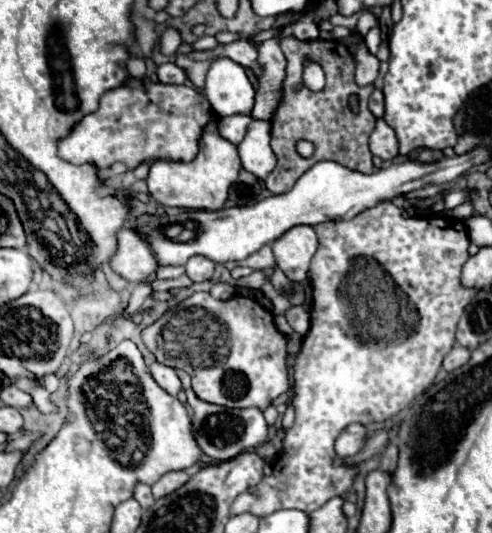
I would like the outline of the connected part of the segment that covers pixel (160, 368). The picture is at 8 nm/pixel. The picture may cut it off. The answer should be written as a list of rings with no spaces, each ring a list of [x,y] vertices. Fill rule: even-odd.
[[[154,363],[154,365],[150,365],[150,373],[156,379],[156,383],[164,391],[168,391],[170,395],[178,395],[182,391],[182,383],[180,383],[180,379],[172,367],[164,367],[164,365]]]

